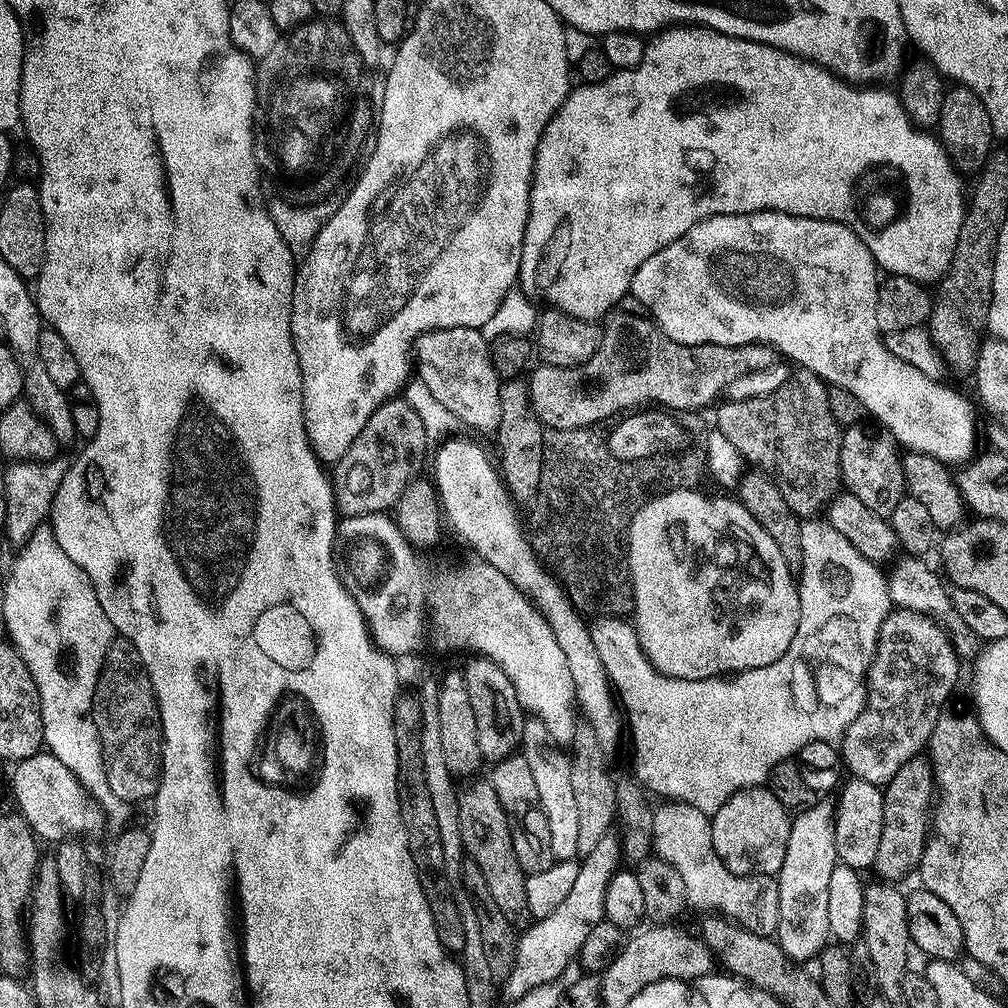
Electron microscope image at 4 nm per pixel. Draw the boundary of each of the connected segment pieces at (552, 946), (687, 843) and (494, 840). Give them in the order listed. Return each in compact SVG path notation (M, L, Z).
M605 842L594 846L594 850L583 853L578 870L578 879L572 883L566 899L560 903L546 918L529 923L525 932L519 933L516 942L516 961L502 980L502 996L508 1002L520 1000L535 987L552 983L570 961L577 959L582 950L582 942L598 922L604 918L606 886L610 878L621 867L622 848L619 843Z
M677 800L657 803L652 814L652 852L659 859L674 866L674 870L678 870L682 886L686 886L688 904L696 907L700 914L719 914L733 924L741 924L746 930L759 932L761 936L771 937L775 933L779 910L777 881L767 876L739 876L730 871L714 850L712 821L709 816L702 814L702 810L694 810L694 806Z
M473 779L459 789L458 826L462 830L462 846L467 859L482 870L482 878L490 890L490 898L494 898L494 906L505 912L509 918L515 912L525 911L524 877L526 873L518 866L518 854L514 854L514 838L510 834L510 822L506 810L502 810L502 802L498 802L498 794L494 794L491 779Z

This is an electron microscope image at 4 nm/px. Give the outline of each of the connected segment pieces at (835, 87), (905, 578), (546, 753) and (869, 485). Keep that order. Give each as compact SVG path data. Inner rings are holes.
M673 26L655 33L645 43L642 62L638 62L638 66L621 68L613 71L612 75L607 76L602 82L597 84L581 83L579 87L573 87L569 91L568 97L564 99L562 106L554 114L554 118L550 118L550 122L540 139L539 148L536 151L536 170L532 183L531 208L528 215L526 238L522 242L522 262L520 263L518 284L525 293L531 294L533 297L541 296L545 300L543 302L545 305L562 310L574 318L582 318L593 322L599 321L623 301L620 300L623 296L627 297L629 295L634 274L638 270L638 266L642 266L642 262L646 262L646 258L658 254L658 250L670 246L670 242L678 242L678 238L682 238L682 234L686 234L686 230L690 230L690 226L698 226L698 222L702 222L711 216L725 216L726 214L781 212L791 216L818 218L819 220L829 220L830 222L844 224L850 230L854 230L854 234L858 234L860 241L867 246L870 254L876 259L877 265L883 271L885 268L885 273L894 276L905 276L911 280L919 280L921 282L929 282L928 280L932 280L932 282L939 281L944 271L950 266L950 258L954 258L954 246L958 246L958 230L962 230L962 218L966 207L966 188L964 192L964 184L960 181L960 176L962 176L961 169L953 164L951 158L948 157L948 151L944 149L944 145L940 143L939 139L931 131L918 128L913 124L912 119L908 117L906 110L902 106L899 95L895 91L887 92L886 89L880 88L884 86L857 86L855 83L841 80L833 72L827 72L821 64L816 64L813 60L804 60L801 56L784 52L781 48L775 48L769 44L759 44L753 40L739 40L733 36L727 36L721 32L715 32L709 28L699 26Z
M903 559L898 564L893 563L891 565L891 567L893 566L892 572L887 573L888 593L893 605L896 608L914 610L918 614L928 616L951 641L958 657L966 658L966 656L972 655L972 657L975 657L981 651L981 641L976 639L975 634L970 630L970 626L966 626L966 622L962 622L962 618L958 618L958 610L954 610L954 602L950 602L949 585L941 579L938 572L938 577L936 577L936 572L927 564L927 559Z
M535 718L525 719L520 739L522 755L530 765L534 783L538 789L538 802L546 814L550 826L550 850L556 860L574 860L578 856L578 809L576 809L574 790L570 783L569 753L553 740L542 721Z
M850 424L843 429L840 437L840 479L843 487L854 494L854 498L870 506L874 514L888 518L899 500L906 495L902 456L889 432L869 424Z

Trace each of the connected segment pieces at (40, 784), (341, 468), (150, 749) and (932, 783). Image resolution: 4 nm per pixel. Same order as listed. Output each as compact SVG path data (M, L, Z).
M41 750L13 768L12 792L17 809L37 839L50 844L65 843L98 831L106 821L100 804L52 753Z
M393 398L362 426L362 434L354 438L350 450L334 466L330 479L336 494L336 507L344 516L361 516L395 509L406 486L421 475L420 463L428 452L430 437L422 418L402 398Z
M113 639L112 645L106 650L104 669L100 671L98 686L94 690L92 718L101 740L106 779L114 794L128 806L139 800L151 801L155 797L156 787L160 785L160 711L156 709L156 695L150 678L144 672L144 664L129 640Z
M916 755L904 766L900 766L898 772L890 778L888 784L883 785L884 809L882 810L882 838L878 841L878 858L874 865L874 872L883 881L900 882L903 876L908 876L920 867L920 859L924 853L924 847L928 845L930 829L934 821L934 805L938 800L936 790L936 778L932 773L932 761L927 755Z

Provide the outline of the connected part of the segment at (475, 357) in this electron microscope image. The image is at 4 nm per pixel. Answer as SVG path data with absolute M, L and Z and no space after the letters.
M439 328L433 332L424 332L414 345L414 372L428 389L434 393L434 398L446 406L446 410L457 421L461 420L468 428L476 432L495 433L500 417L498 394L502 380L497 375L491 362L489 341L484 338L479 328Z

